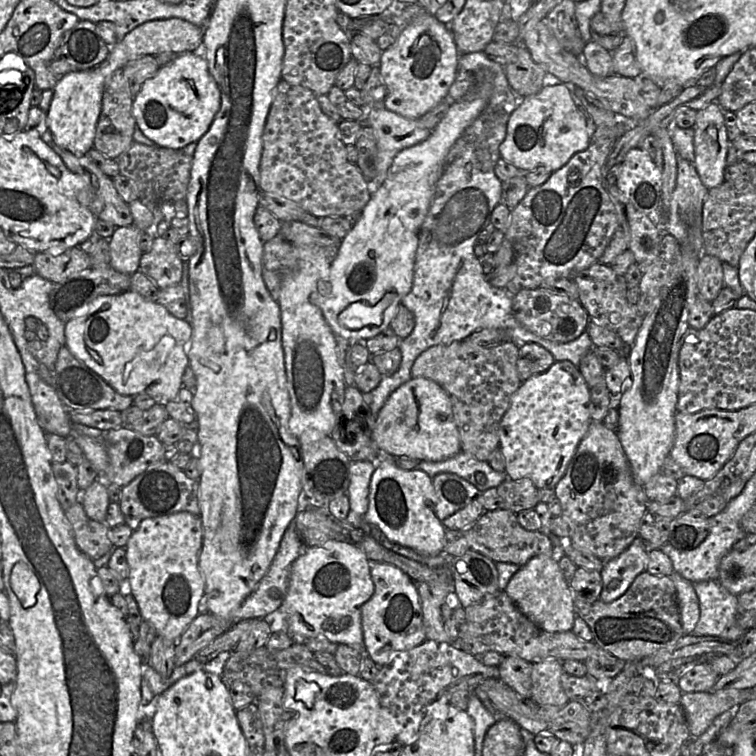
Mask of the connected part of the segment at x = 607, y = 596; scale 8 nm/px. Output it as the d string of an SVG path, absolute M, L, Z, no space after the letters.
M637 537L620 555L605 561L600 573L603 584L600 599L605 603L610 603L620 598L635 578L647 571L648 562L649 551L646 544Z

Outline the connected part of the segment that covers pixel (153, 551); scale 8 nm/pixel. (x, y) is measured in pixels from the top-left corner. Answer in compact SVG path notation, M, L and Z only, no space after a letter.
M187 511L143 519L125 546L128 582L142 618L153 624L157 635L173 642L203 612L205 579L198 558L201 547L201 518Z

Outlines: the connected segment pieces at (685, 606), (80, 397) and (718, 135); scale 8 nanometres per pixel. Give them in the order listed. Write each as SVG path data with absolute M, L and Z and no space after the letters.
M673 572L670 578L676 588L678 608L684 634L692 634L700 617L699 599L693 583L677 572Z
M66 345L59 351L52 376L53 387L68 409L84 412L95 410L116 410L122 412L133 405L133 396L122 395L116 392L101 376L74 357Z
M711 102L697 111L693 126L693 165L708 190L725 181L726 158L731 142L727 137L724 112L717 102Z

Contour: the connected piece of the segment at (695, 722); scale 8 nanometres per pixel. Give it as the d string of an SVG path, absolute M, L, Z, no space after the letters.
M751 689L683 693L680 705L692 737L701 736L713 720L727 710L735 710L751 698Z

